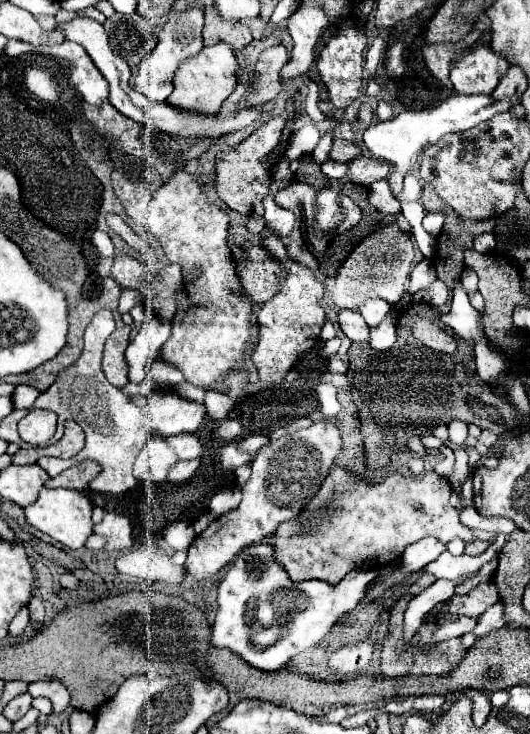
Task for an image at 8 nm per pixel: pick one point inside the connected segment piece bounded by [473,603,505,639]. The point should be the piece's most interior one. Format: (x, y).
(492, 618)

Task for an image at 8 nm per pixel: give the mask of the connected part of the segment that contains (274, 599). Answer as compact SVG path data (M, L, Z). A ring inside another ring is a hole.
M249 545L239 551L219 585L219 607L217 619L211 625L209 645L233 651L259 671L277 671L285 667L293 655L319 643L333 623L365 597L365 589L375 577L377 571L351 571L335 587L323 581L293 583L281 565L275 563L271 545ZM279 603L283 603L283 609L279 609ZM291 605L299 609L293 611ZM263 629L277 631L277 639L265 649Z

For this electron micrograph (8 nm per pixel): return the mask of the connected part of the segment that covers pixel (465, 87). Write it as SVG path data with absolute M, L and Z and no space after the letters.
M475 47L467 51L451 67L451 85L461 95L493 93L501 75L509 69L505 55L493 51L491 47Z

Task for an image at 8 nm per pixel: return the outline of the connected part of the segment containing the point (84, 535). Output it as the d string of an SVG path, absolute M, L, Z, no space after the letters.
M43 487L37 501L25 507L25 517L27 517L29 525L47 533L49 537L53 537L55 541L63 543L65 547L69 547L73 551L83 547L93 533L91 513L93 513L93 503L81 491L73 491L73 489L47 489L47 487Z

